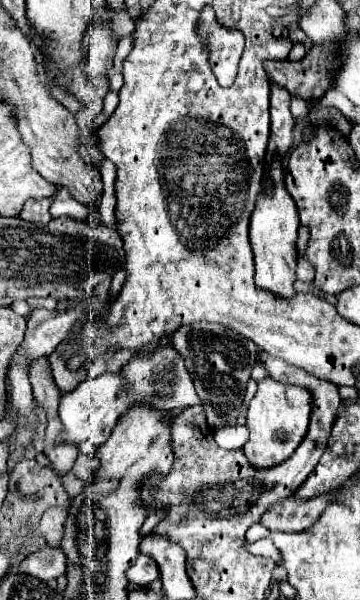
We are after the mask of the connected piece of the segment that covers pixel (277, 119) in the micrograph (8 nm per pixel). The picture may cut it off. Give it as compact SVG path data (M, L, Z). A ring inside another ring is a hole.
M271 82L271 134L269 134L269 152L285 154L291 148L291 130L295 120L289 110L289 94L279 84Z

